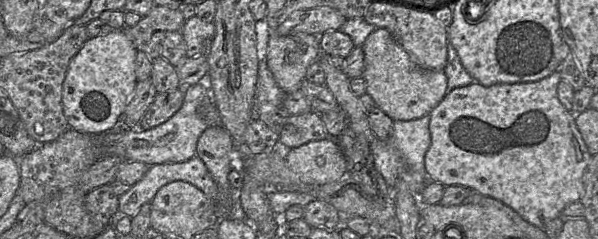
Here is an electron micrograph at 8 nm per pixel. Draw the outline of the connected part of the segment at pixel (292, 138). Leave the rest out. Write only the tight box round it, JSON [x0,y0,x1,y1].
[278,111,332,149]

